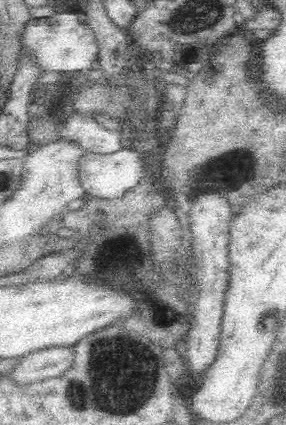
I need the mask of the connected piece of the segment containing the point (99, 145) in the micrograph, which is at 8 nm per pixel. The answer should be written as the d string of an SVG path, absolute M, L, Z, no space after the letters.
M78 113L68 118L61 137L80 142L89 152L102 155L116 153L124 147L118 132L105 129L92 116L82 118Z

